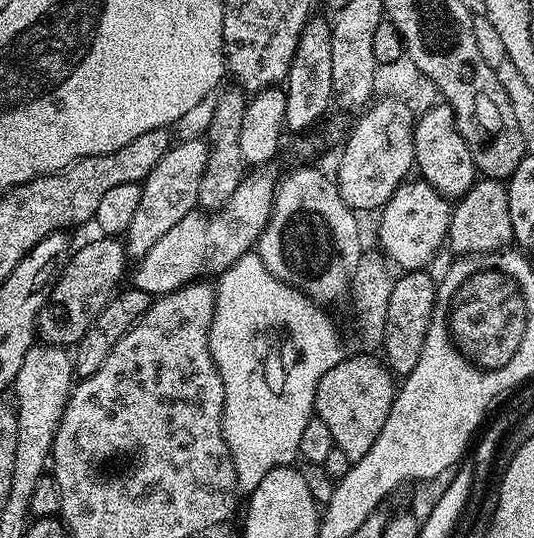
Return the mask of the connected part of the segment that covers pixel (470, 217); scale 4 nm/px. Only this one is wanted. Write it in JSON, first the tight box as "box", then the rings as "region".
{"box":[446,177,513,256],"region":[[[481,177],[453,205],[446,242],[456,256],[485,254],[513,245],[508,188],[501,179]]]}

